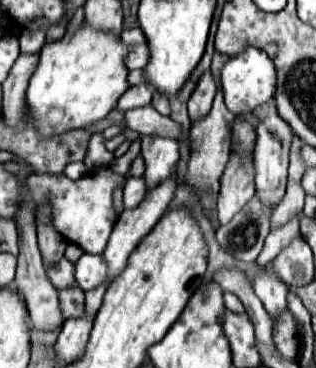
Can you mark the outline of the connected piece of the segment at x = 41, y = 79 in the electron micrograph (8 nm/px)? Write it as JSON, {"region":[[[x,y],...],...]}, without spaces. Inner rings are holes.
{"region":[[[82,21],[80,27],[76,27],[72,33],[66,31],[62,39],[46,43],[40,51],[40,63],[30,77],[30,85],[26,91],[28,97],[28,107],[30,107],[30,117],[36,129],[42,135],[58,135],[64,131],[72,131],[78,127],[90,127],[98,119],[104,119],[118,103],[122,93],[130,87],[128,85],[128,69],[124,65],[126,61],[126,45],[122,43],[120,35],[112,31],[102,31],[94,29],[90,23]]]}

